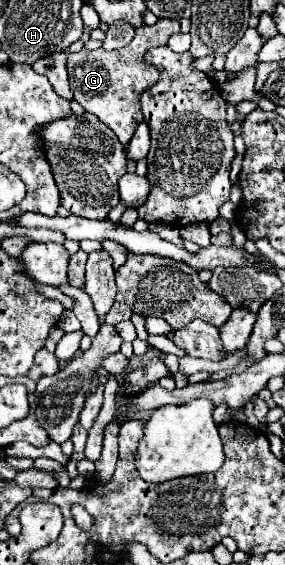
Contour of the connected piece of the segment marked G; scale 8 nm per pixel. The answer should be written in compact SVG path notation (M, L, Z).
M159 19L155 25L137 27L135 39L121 49L115 49L115 51L83 49L79 53L69 53L69 57L67 57L69 81L71 81L71 91L75 95L75 101L79 101L87 113L93 113L109 129L113 129L125 147L129 145L129 139L133 137L135 127L141 123L139 97L143 91L147 91L151 85L155 85L157 77L159 77L157 69L147 65L143 57L149 49L167 45L167 39L175 33L179 33L179 21Z

